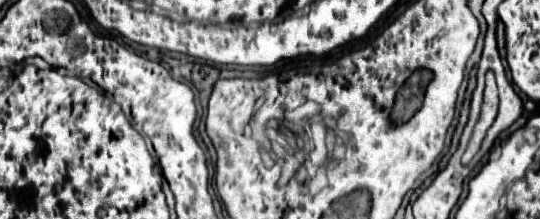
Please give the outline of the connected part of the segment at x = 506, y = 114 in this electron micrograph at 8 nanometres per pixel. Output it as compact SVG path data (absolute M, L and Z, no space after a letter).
M497 53L497 57L493 59L493 73L495 73L495 79L497 79L501 103L499 103L499 115L497 115L495 123L491 125L491 129L487 131L485 141L483 141L483 145L481 145L481 155L485 155L485 153L491 149L493 141L497 139L497 135L499 135L501 131L505 131L507 127L511 127L511 125L521 117L521 111L523 111L523 105L521 105L519 95L513 91L513 85L511 85L511 83L507 81L507 77L505 77L505 69L503 69L503 65L501 65L499 53Z

